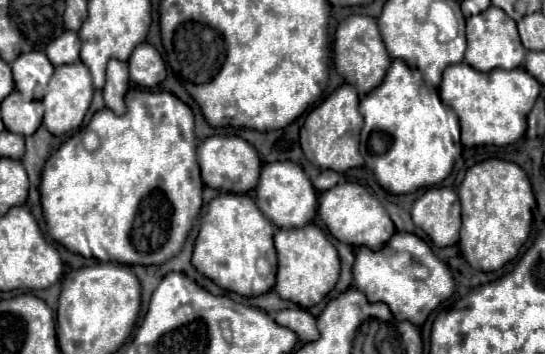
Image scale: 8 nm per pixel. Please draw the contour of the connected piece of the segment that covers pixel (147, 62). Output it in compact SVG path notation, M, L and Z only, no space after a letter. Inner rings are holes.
M143 42L141 46L137 46L137 50L133 50L129 58L129 74L135 84L153 88L165 80L167 70L161 54L151 44Z

